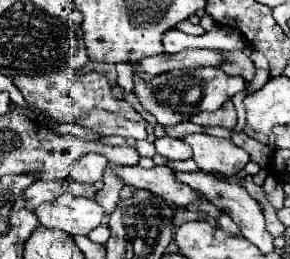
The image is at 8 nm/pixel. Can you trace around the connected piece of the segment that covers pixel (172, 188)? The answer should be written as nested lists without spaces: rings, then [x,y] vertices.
[[[139,165],[137,167],[119,167],[117,175],[127,185],[131,185],[135,189],[153,191],[155,195],[161,195],[165,201],[169,201],[173,205],[187,207],[189,203],[197,203],[195,191],[191,191],[189,187],[179,183],[169,167],[159,167],[159,165],[155,165],[151,169],[143,169]]]

